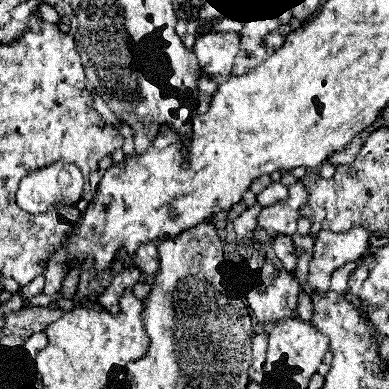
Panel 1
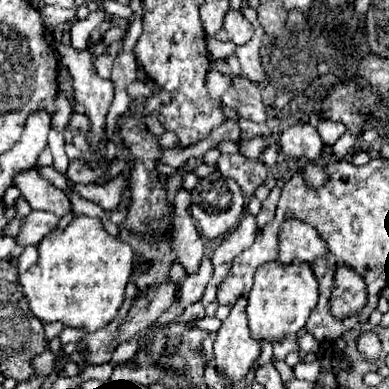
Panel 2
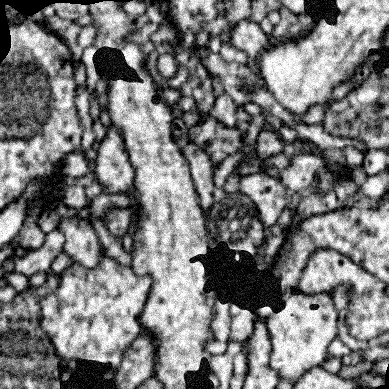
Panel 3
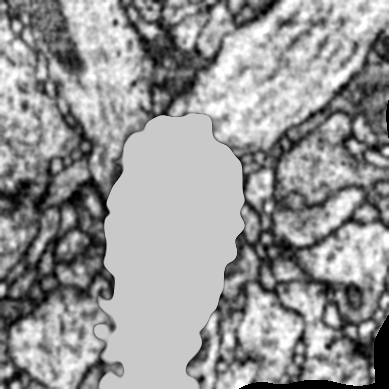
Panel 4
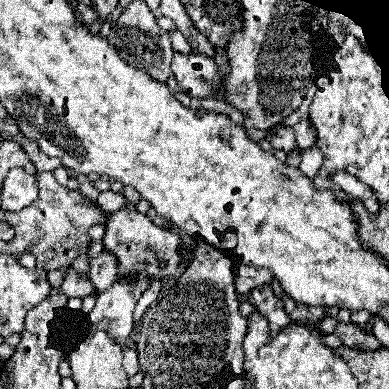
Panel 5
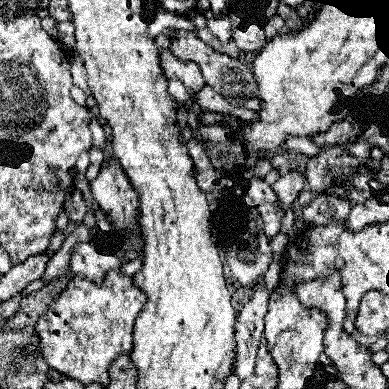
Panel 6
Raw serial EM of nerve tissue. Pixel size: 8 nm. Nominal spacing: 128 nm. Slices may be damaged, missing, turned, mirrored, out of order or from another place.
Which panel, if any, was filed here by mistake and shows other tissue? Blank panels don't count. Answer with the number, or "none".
none

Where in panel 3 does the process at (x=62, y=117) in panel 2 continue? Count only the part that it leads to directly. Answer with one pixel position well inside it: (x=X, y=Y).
(x=75, y=166)

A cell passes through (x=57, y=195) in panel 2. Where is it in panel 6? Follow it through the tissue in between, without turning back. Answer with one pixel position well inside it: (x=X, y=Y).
(x=92, y=260)

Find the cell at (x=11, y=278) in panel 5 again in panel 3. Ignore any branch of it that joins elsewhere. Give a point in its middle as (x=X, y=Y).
(x=379, y=239)

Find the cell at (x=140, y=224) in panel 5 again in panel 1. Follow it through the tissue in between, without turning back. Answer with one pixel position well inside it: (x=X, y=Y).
(x=281, y=219)

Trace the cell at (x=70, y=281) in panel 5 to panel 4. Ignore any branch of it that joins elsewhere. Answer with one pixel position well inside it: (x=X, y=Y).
(x=298, y=230)

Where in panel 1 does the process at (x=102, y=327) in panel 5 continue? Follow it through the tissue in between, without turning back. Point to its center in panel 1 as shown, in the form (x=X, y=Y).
(x=273, y=294)

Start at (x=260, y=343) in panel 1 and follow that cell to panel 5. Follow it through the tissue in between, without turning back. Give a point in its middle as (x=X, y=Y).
(x=129, y=359)

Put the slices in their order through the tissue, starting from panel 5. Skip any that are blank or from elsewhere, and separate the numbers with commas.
5, 1, 4, 6, 3, 2

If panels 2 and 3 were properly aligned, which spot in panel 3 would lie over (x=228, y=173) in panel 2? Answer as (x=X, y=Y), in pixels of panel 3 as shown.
(x=245, y=189)

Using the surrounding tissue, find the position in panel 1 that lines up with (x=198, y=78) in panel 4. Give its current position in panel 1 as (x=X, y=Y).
(x=238, y=84)

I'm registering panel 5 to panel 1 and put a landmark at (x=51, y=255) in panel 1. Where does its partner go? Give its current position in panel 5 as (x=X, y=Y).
(x=343, y=263)

